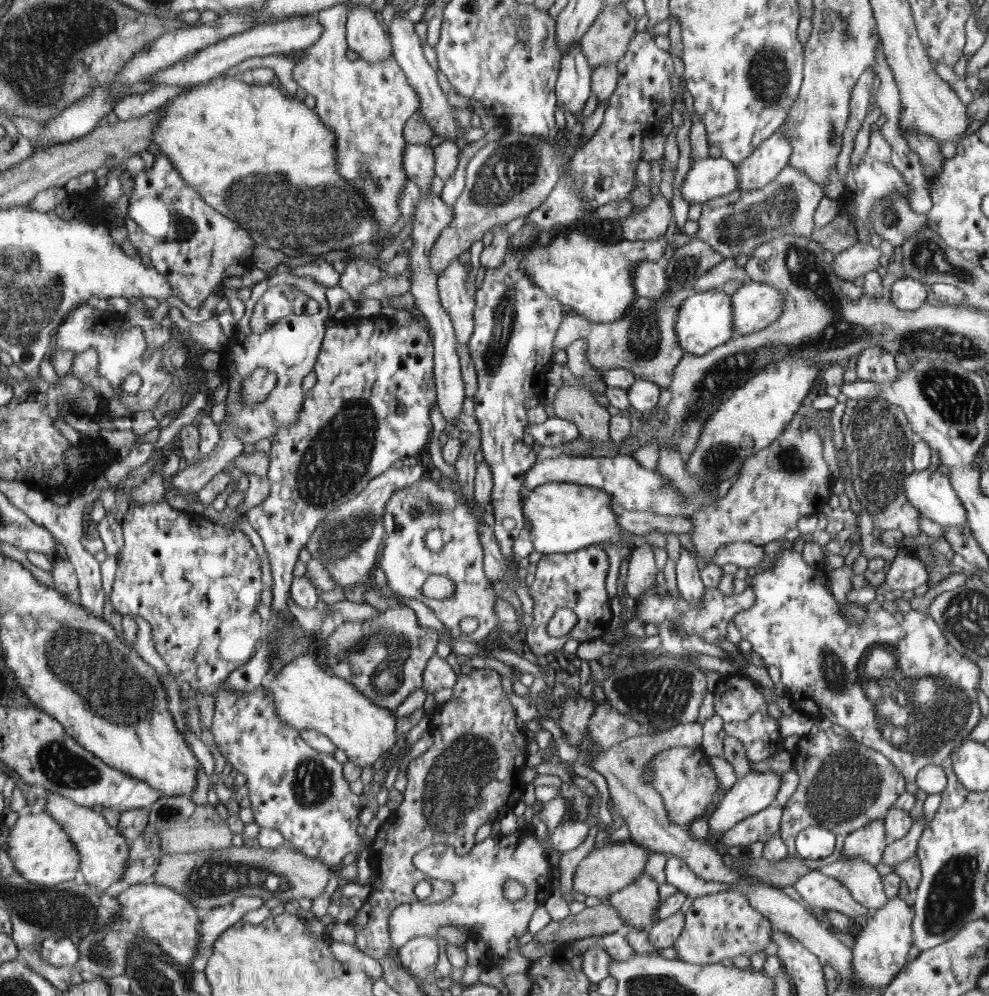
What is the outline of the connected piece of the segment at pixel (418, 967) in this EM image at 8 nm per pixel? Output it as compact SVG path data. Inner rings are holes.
M433 937L411 938L399 948L399 957L405 969L411 970L424 980L429 974L436 974L438 943Z

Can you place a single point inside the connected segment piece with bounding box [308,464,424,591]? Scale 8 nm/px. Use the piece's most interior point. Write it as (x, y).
(349, 541)

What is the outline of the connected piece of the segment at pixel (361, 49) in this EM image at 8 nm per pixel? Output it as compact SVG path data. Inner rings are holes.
M354 7L347 13L346 34L352 50L366 62L386 62L394 58L389 35L368 7Z

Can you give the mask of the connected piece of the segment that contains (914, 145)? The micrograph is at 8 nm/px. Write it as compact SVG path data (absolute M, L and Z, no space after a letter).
M914 129L906 131L903 138L907 145L918 154L930 192L930 184L933 184L941 175L945 165L945 158L941 153L939 140L928 135L918 134Z

